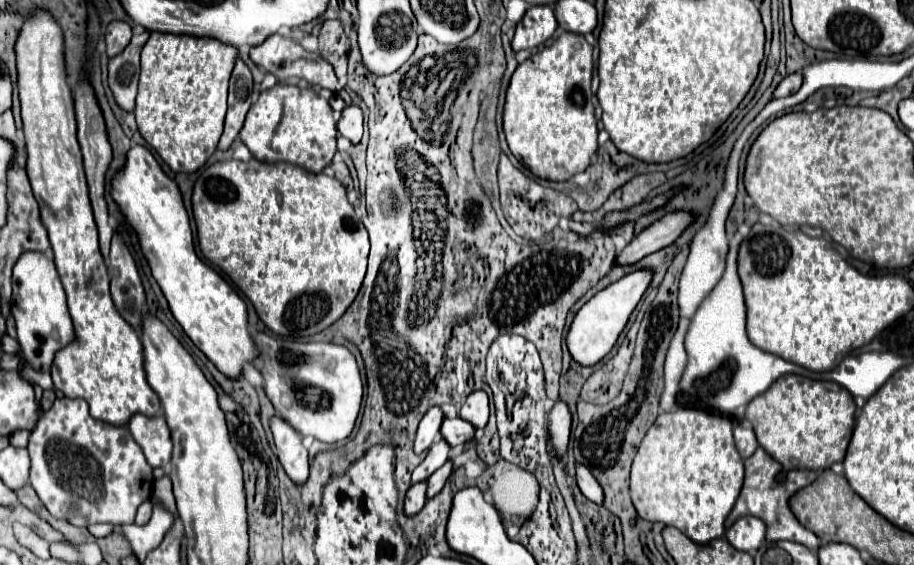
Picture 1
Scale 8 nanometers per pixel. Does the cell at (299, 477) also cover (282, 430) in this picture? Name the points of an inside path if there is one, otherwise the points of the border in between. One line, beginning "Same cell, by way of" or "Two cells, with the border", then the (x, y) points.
Same cell, by way of (290, 469), (290, 438)

